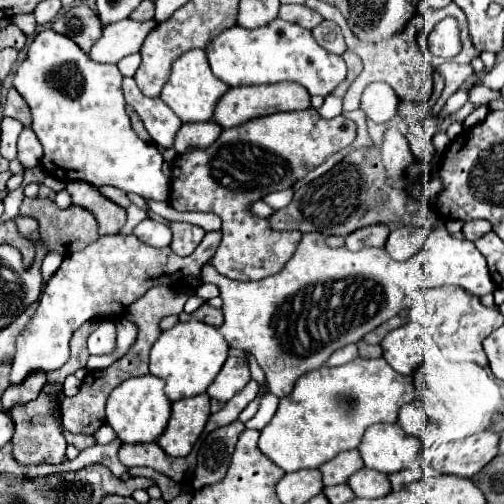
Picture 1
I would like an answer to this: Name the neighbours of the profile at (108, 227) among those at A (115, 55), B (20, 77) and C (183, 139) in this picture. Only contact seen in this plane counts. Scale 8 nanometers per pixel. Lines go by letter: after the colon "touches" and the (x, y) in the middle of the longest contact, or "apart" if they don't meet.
A: apart
B: touches (84, 182)
C: apart

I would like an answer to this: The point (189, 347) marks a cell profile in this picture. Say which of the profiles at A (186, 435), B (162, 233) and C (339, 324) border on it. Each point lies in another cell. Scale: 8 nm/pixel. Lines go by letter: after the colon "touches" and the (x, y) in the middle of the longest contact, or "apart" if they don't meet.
A: touches (189, 396)
B: apart
C: touches (223, 337)

